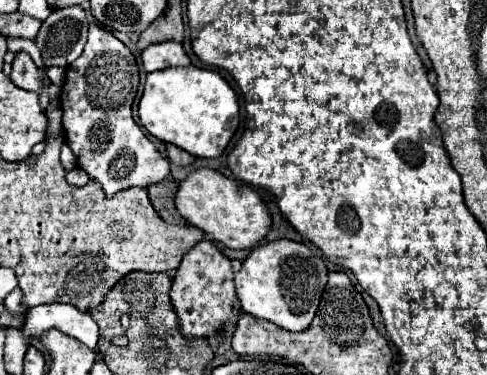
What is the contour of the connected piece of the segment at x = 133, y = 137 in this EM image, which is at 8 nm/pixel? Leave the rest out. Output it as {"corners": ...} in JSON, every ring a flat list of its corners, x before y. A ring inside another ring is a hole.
{"corners":[[91,23,85,50,77,62,69,64,61,88,63,130,67,144,75,152,77,166,85,170,93,182,101,184,107,196,115,196,131,186,147,188,169,176,169,160,159,154,131,116,137,86,139,70,135,56,121,40,99,24]]}

